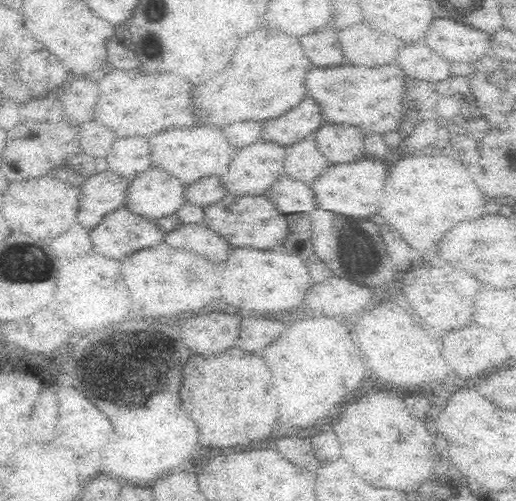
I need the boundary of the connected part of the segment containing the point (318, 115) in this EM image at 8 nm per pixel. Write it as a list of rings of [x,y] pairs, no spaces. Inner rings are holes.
[[[306,94],[290,112],[268,120],[262,138],[286,150],[289,145],[314,136],[327,123],[321,104]]]

